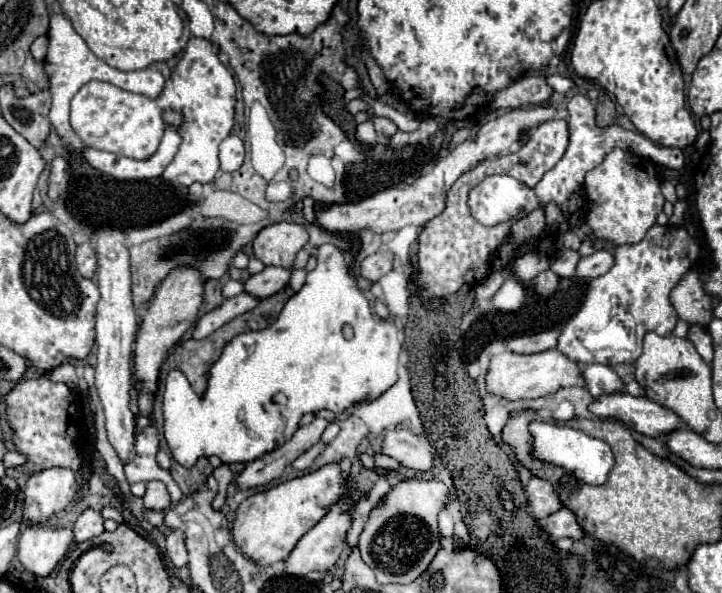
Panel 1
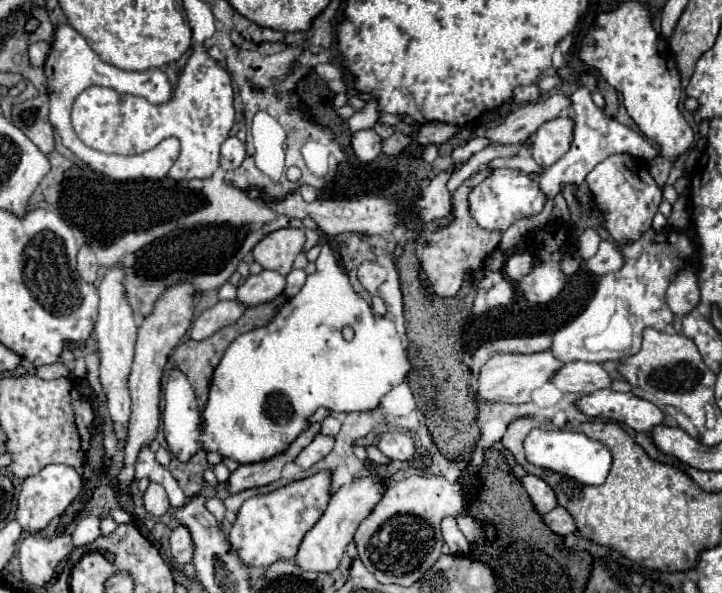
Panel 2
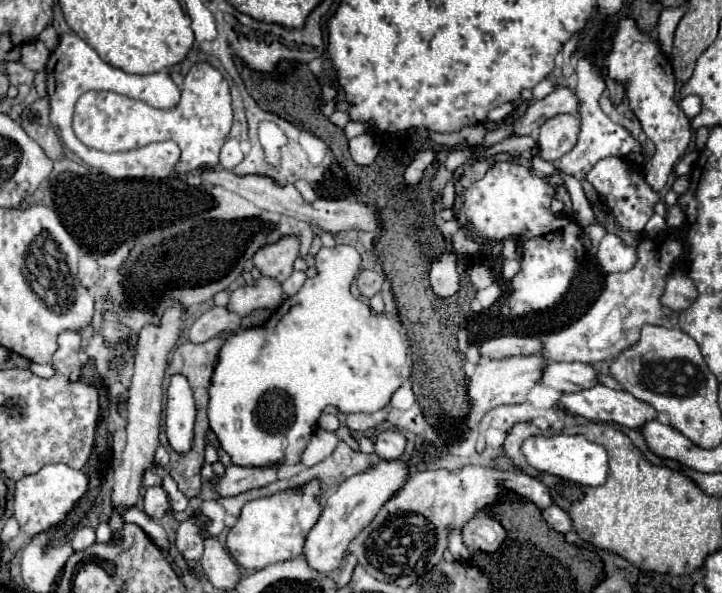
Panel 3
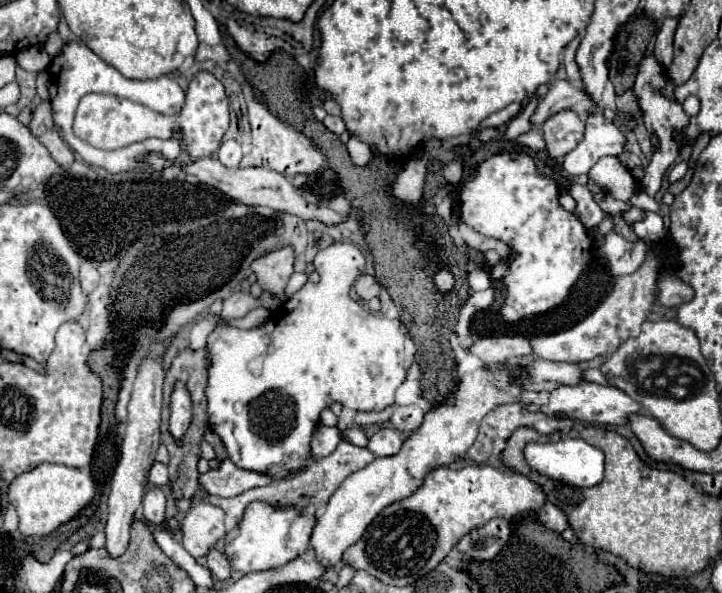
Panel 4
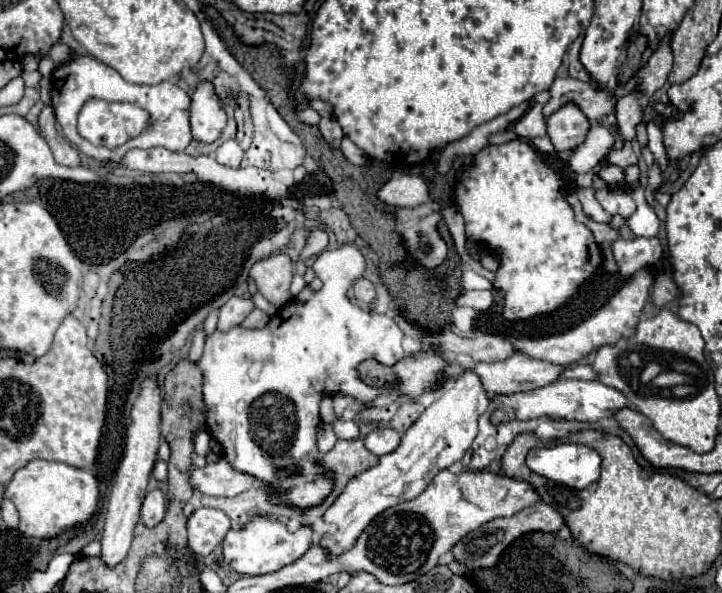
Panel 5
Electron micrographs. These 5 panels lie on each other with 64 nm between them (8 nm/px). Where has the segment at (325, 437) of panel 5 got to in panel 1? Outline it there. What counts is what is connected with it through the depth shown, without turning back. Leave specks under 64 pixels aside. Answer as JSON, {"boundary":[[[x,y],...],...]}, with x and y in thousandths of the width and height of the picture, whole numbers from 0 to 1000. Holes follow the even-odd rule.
{"boundary":[[[443,742],[443,745],[440,745],[440,749],[435,749],[432,755],[427,755],[418,769],[413,769],[413,772],[410,772],[410,779],[407,779],[404,786],[407,786],[407,789],[413,789],[413,793],[424,793],[424,789],[429,789],[429,786],[432,786],[432,779],[435,779],[446,762],[449,762],[449,755],[452,755],[452,745],[446,745],[446,742]]]}

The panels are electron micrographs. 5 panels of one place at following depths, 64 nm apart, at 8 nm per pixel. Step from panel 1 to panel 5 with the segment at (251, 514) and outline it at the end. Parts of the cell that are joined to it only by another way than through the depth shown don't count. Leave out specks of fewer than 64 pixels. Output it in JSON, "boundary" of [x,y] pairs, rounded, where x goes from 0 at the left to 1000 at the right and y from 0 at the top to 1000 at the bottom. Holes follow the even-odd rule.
{"boundary":[[[349,874],[335,894],[319,894],[313,907],[307,911],[307,934],[310,948],[338,971],[363,971],[382,965],[404,948],[410,948],[416,938],[427,931],[432,917],[432,894],[429,887],[418,887],[413,897],[402,901],[393,884],[374,880],[366,874]]]}

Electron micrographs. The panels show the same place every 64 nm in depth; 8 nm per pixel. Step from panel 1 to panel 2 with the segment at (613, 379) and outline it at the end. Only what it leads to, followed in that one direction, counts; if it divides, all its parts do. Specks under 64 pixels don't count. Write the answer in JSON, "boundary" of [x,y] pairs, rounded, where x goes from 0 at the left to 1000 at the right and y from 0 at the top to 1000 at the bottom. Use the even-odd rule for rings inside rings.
{"boundary":[[[787,610],[767,627],[762,641],[778,661],[823,661],[825,654],[845,654],[845,634],[831,614],[817,610]]]}

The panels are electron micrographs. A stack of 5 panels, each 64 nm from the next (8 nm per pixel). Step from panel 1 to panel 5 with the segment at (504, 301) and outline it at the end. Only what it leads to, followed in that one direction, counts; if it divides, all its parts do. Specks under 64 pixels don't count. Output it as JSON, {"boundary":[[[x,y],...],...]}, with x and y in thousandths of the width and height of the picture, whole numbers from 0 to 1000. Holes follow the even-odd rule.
{"boundary":[[[654,489],[654,492],[640,492],[632,503],[632,516],[651,516],[657,523],[676,523],[681,516],[681,492],[679,489]]]}

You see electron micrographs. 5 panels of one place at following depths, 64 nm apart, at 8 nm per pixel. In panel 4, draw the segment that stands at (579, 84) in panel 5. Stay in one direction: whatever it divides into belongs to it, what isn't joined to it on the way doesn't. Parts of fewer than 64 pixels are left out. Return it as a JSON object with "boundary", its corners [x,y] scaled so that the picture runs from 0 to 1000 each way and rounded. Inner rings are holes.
{"boundary":[[[767,135],[762,142],[759,159],[745,175],[745,182],[737,196],[737,209],[751,212],[765,192],[770,192],[776,185],[795,185],[795,189],[801,189],[803,199],[812,199],[823,179],[825,179],[825,172],[806,148],[792,145],[787,135]]]}

